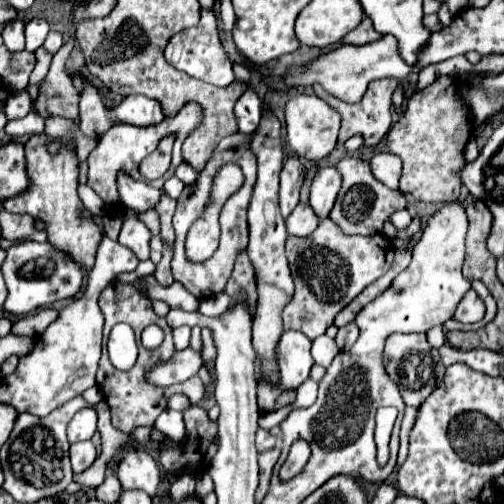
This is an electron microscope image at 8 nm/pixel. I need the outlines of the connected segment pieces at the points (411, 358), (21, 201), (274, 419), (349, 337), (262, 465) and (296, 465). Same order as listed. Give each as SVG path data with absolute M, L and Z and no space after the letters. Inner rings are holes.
M393 333L385 341L385 351L383 351L383 363L385 371L389 371L389 377L401 385L401 395L407 405L419 407L427 395L437 387L441 381L445 367L441 363L439 351L433 349L427 341L425 333Z
M35 135L29 137L25 143L25 159L27 159L27 175L29 175L29 191L23 191L15 199L5 201L5 209L9 213L29 213L35 219L43 219L47 223L47 235L49 243L57 249L69 253L79 265L91 269L95 261L95 251L101 241L101 231L93 223L91 213L83 207L79 195L77 195L77 177L79 177L79 159L77 155L61 147L59 155L49 155L45 149L45 143L53 141L51 137Z
M281 407L281 409L273 411L273 413L263 413L261 419L259 419L259 427L271 429L271 427L279 425L279 423L289 415L289 411L291 411L291 407Z
M349 323L349 325L341 327L339 333L337 333L337 337L335 337L339 351L341 353L349 351L349 347L353 347L353 343L357 341L357 335L359 335L359 331L357 331L357 325L355 323Z
M269 449L265 453L259 453L259 487L257 487L257 493L255 493L255 501L259 503L267 489L269 489L269 479L271 479L271 471L273 471L273 465L277 463L279 459L279 449Z
M303 439L293 443L291 451L289 451L289 457L287 457L287 461L283 463L283 467L279 471L281 479L293 479L293 475L299 475L303 471L305 463L309 461L309 455L311 455L309 443L305 443Z

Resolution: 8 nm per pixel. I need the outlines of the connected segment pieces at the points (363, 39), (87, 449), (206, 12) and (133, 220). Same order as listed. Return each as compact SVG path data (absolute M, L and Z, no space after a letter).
M363 17L361 25L359 25L353 33L349 33L349 35L343 39L343 43L351 43L351 45L367 45L367 43L373 43L375 39L381 39L381 35L377 35L377 33L373 31L371 19L369 19L369 17Z
M79 441L71 445L71 465L75 473L85 471L97 457L97 449L91 441Z
M201 9L201 19L195 27L191 29L185 29L181 33L177 33L171 41L169 41L169 47L165 49L165 59L179 71L195 77L195 79L201 79L205 83L211 83L211 85L217 85L217 87L227 87L235 81L235 75L233 75L233 65L221 45L221 39L219 39L219 23L217 23L217 15L215 11L211 9Z
M127 217L123 221L123 229L119 233L119 239L123 245L129 245L138 258L150 258L150 246L152 234L149 229L145 229L145 225L135 217Z

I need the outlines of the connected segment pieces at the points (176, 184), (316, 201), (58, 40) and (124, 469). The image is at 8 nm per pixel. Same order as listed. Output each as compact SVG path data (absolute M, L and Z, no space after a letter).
M171 177L171 179L167 179L167 181L165 181L163 193L165 193L165 195L169 195L171 199L177 199L177 197L181 195L181 191L183 191L183 183L181 183L177 177Z
M331 165L331 167L323 167L317 171L313 185L311 185L311 199L309 205L313 207L313 211L325 219L335 203L335 197L339 193L341 187L341 173Z
M51 31L51 33L47 35L45 43L43 43L43 47L45 47L49 53L59 51L59 47L61 47L61 45L63 45L63 37L61 37L61 33L55 33L55 31Z
M139 447L123 451L117 477L123 489L141 489L141 491L147 491L147 495L151 497L155 497L157 487L161 483L159 467L155 459L145 449L139 449Z

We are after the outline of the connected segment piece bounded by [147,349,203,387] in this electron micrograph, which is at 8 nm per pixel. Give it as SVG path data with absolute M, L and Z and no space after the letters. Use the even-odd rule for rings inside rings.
M183 349L183 351L175 351L175 355L167 363L161 363L153 371L149 371L147 377L149 377L149 383L167 387L197 375L201 365L203 365L203 359L199 353L195 353L193 349Z

